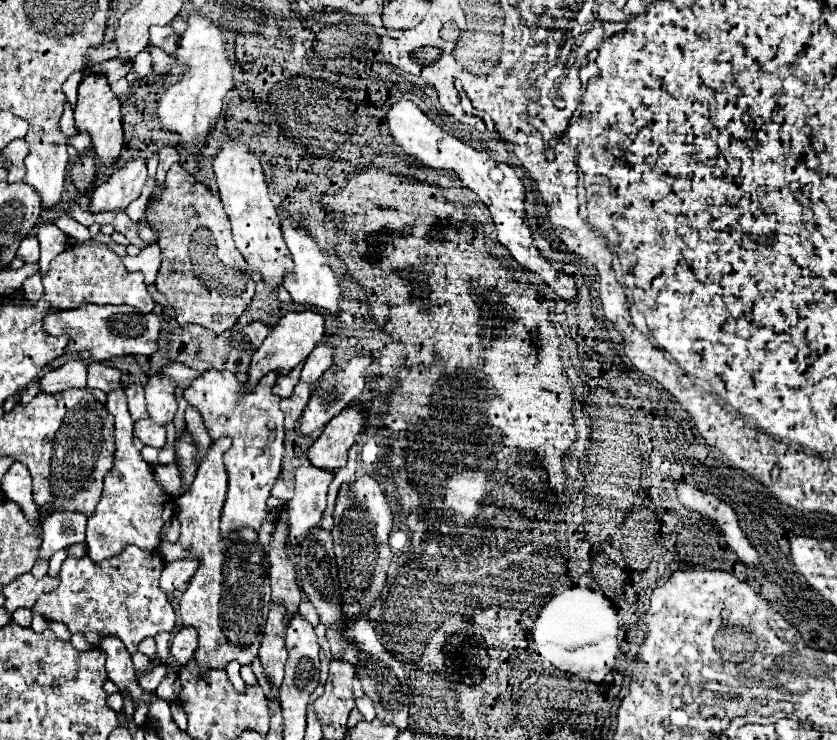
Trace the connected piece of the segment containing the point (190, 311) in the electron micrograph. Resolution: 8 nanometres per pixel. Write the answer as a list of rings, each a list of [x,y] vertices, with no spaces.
[[[173,164],[161,202],[149,208],[147,222],[159,232],[157,244],[163,258],[155,286],[175,310],[177,324],[199,324],[217,334],[233,328],[255,294],[255,280],[233,244],[219,196],[195,182],[181,164]]]

